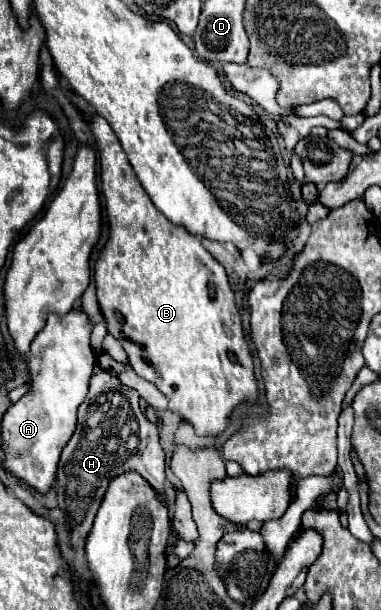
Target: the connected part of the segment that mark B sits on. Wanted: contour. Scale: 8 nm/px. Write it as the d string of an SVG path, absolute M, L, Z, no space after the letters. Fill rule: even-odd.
M94 113L90 129L100 153L100 183L108 215L108 241L100 249L94 265L96 297L106 329L122 343L130 367L146 381L152 381L170 399L168 409L178 411L182 419L190 421L198 435L218 435L224 431L230 411L244 399L256 401L258 395L254 363L248 343L244 341L242 321L228 285L228 275L196 235L186 233L186 229L168 221L154 207L110 125Z

